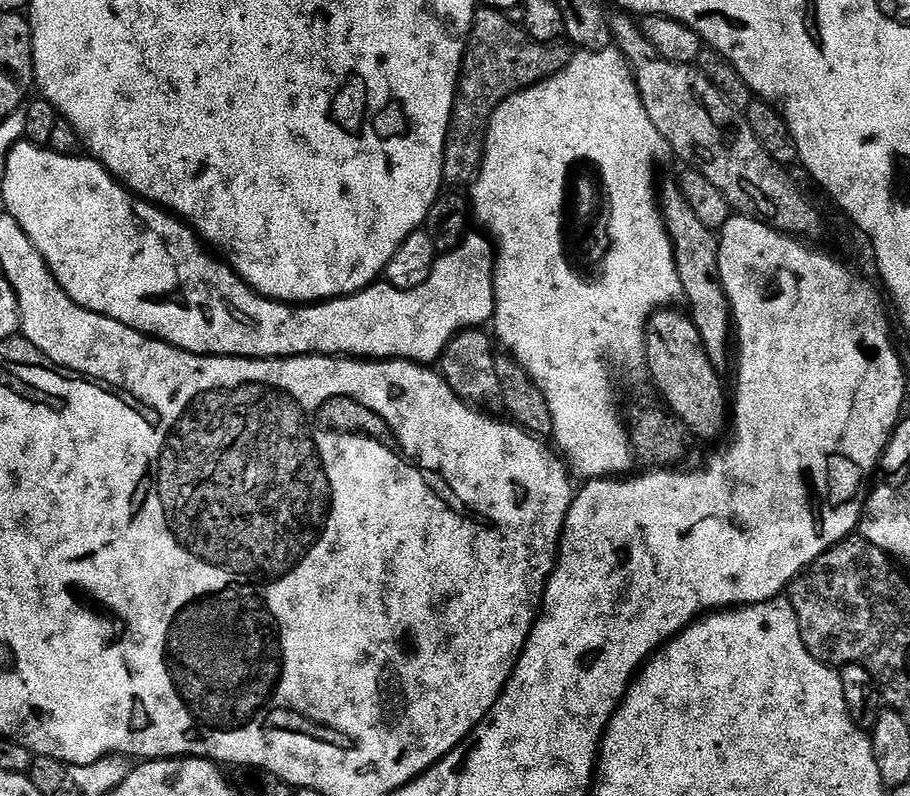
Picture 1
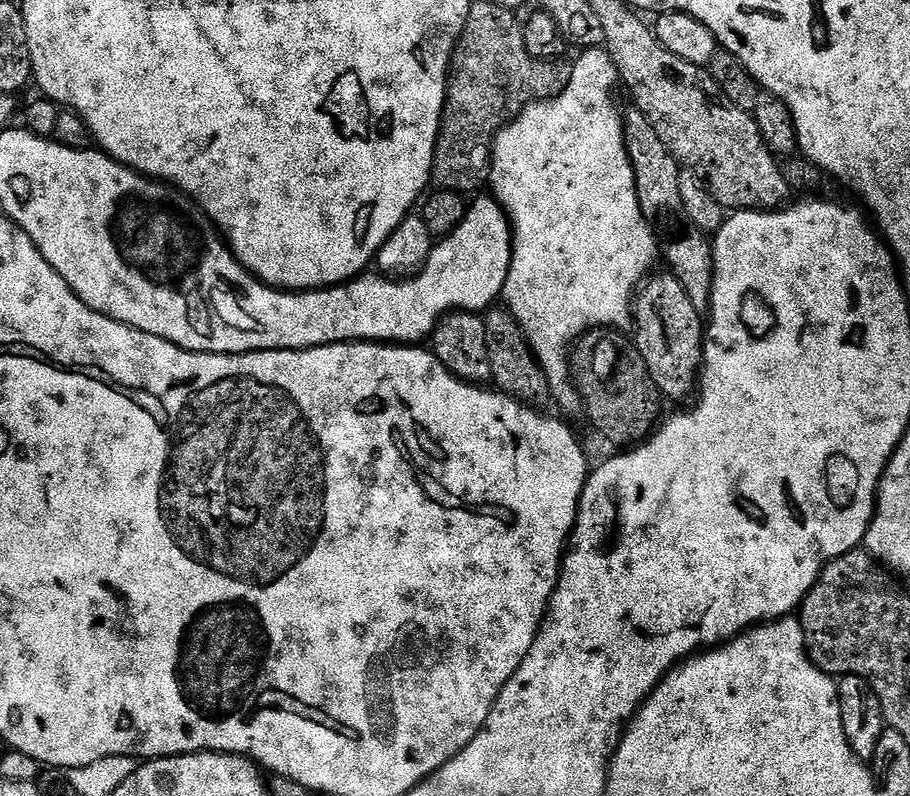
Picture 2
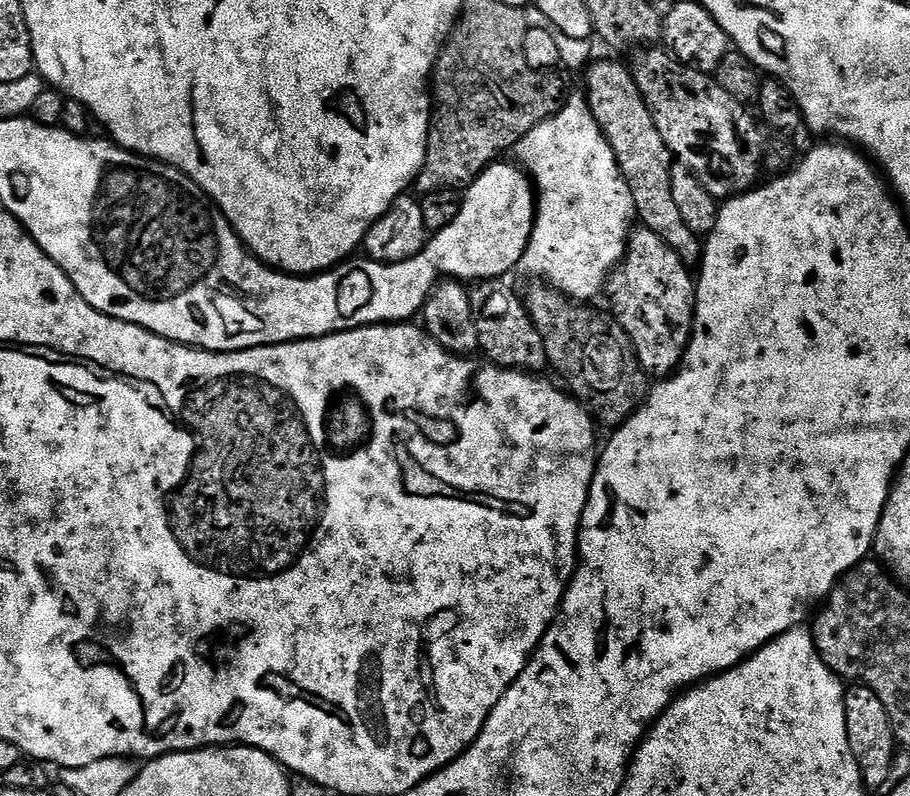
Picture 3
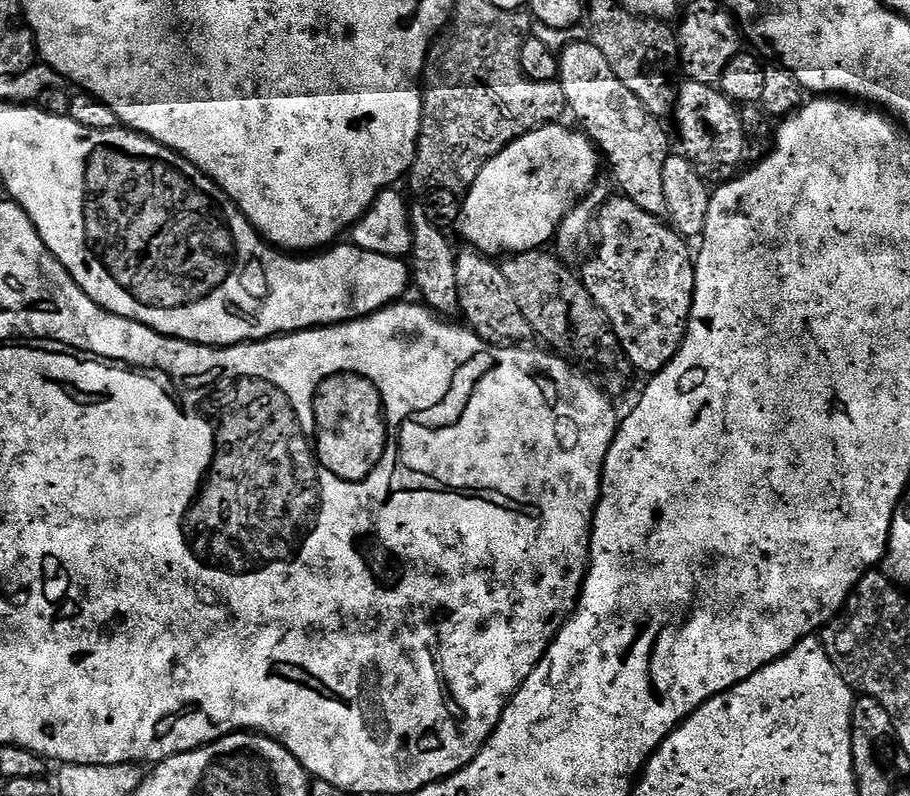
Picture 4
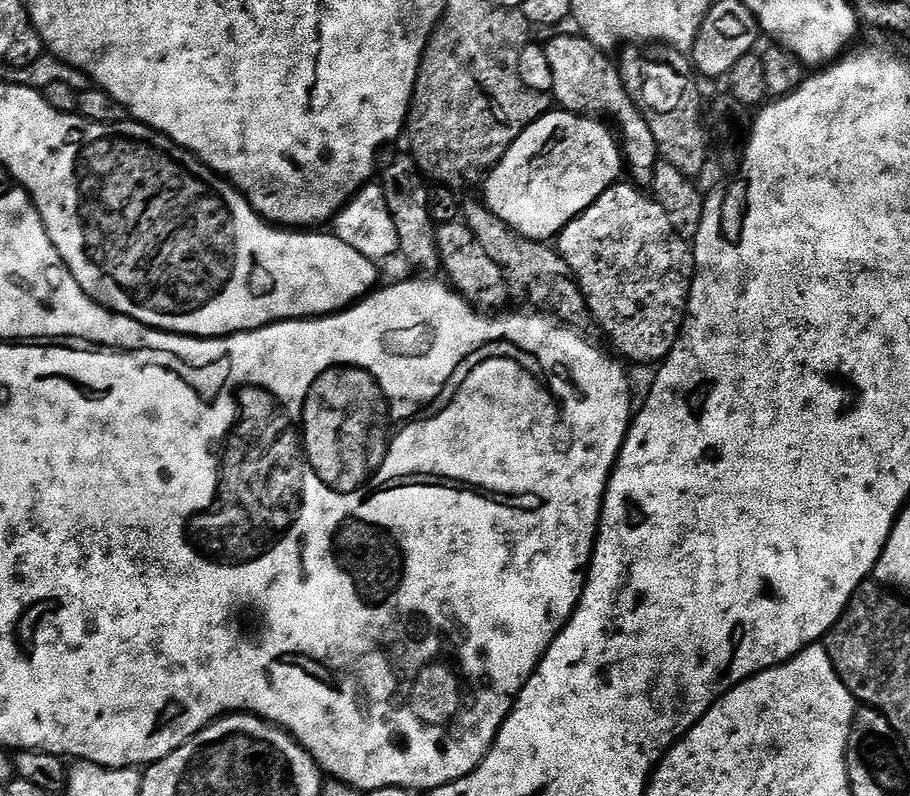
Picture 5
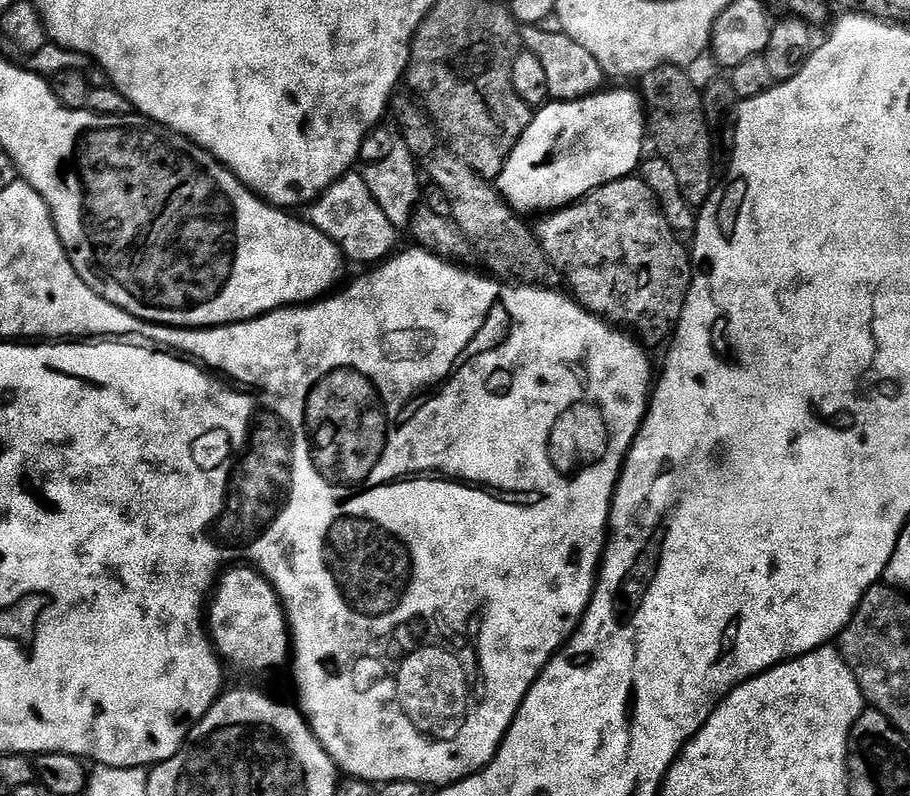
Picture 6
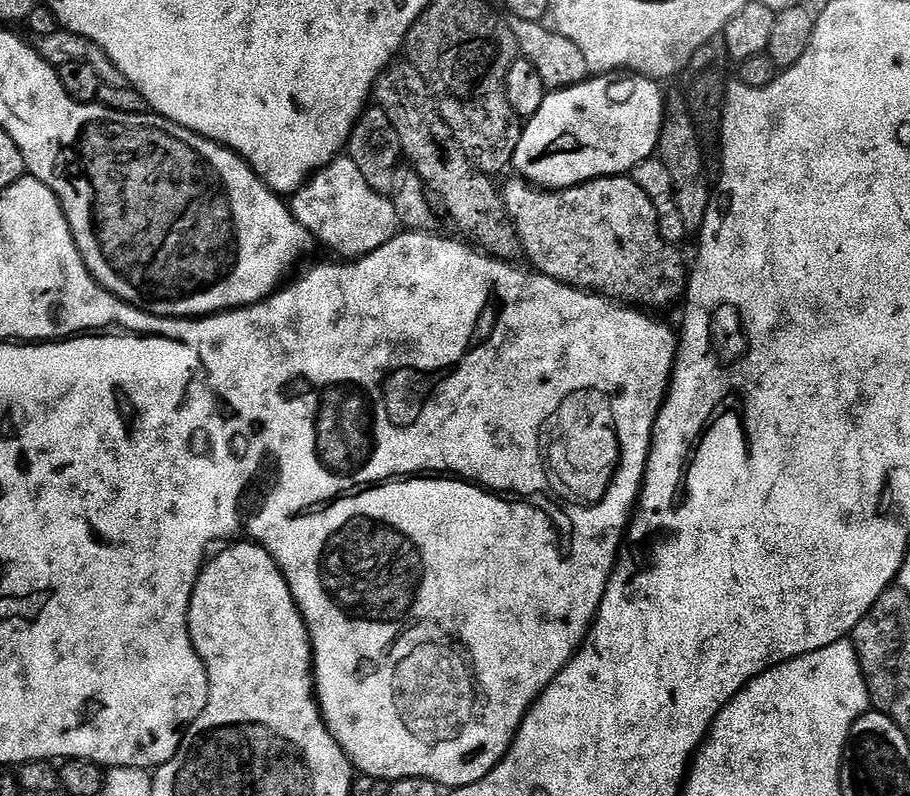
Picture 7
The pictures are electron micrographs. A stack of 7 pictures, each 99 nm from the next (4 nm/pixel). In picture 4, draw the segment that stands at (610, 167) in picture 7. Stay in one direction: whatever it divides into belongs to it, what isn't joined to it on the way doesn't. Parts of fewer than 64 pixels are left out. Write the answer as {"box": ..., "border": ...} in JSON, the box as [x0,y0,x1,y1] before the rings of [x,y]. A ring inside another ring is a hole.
{"box":[458,122,602,258],"border":[[[557,122],[555,124],[545,124],[543,128],[534,130],[530,134],[526,134],[522,138],[518,138],[512,144],[507,144],[504,149],[501,150],[497,156],[490,158],[482,166],[482,174],[478,174],[478,178],[474,178],[472,187],[468,189],[466,195],[463,197],[460,205],[460,222],[458,225],[458,233],[465,240],[469,249],[485,253],[493,258],[499,257],[499,252],[503,254],[515,254],[517,252],[535,252],[543,249],[544,244],[548,239],[557,235],[560,227],[560,221],[568,215],[570,209],[573,207],[574,201],[577,199],[576,192],[584,192],[592,183],[596,180],[596,171],[602,168],[602,160],[598,155],[598,149],[587,136],[584,135],[583,131],[575,130],[571,132],[568,128],[563,128],[563,123]]]}

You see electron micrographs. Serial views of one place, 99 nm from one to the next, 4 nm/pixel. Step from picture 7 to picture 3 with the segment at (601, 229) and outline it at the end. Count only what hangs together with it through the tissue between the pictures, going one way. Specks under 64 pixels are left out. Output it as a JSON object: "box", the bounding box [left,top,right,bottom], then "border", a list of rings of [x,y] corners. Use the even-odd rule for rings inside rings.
{"box":[606,226,696,378],"border":[[[640,226],[629,235],[628,248],[624,252],[616,269],[609,276],[606,285],[607,307],[610,315],[620,323],[622,330],[630,338],[634,350],[638,354],[638,362],[642,370],[652,378],[667,378],[680,366],[681,360],[686,356],[688,343],[694,334],[692,323],[696,317],[696,280],[690,273],[689,265],[682,262],[666,242],[654,230]]]}

